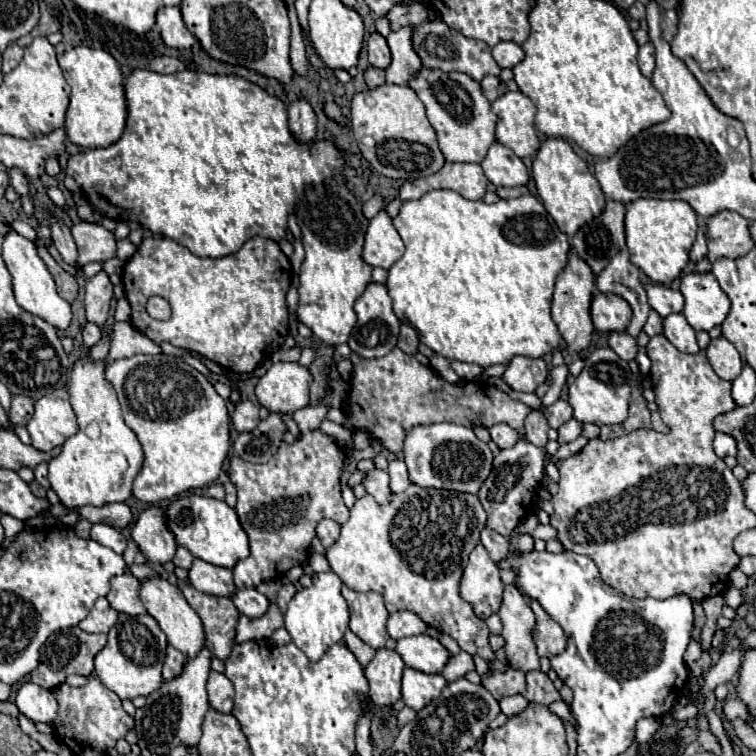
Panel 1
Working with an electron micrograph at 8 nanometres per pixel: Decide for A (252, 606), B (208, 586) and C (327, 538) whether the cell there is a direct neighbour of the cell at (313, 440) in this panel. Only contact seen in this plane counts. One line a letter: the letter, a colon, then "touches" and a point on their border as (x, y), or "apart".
A: touches (247, 587)
B: touches (232, 579)
C: touches (326, 518)

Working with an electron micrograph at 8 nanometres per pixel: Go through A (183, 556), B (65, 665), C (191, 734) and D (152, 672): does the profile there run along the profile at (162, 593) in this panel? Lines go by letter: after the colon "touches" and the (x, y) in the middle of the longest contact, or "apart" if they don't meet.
A: apart
B: apart
C: touches (196, 653)
D: touches (158, 626)

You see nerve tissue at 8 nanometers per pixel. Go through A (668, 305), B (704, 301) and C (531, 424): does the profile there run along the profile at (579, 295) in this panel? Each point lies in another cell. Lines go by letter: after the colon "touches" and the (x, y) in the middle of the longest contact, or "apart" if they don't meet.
A: apart
B: apart
C: apart

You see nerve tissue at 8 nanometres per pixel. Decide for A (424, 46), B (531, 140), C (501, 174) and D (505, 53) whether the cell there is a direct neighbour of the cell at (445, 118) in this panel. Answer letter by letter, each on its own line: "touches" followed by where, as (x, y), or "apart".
A: touches (452, 71)
B: touches (496, 121)
C: touches (487, 152)
D: apart

